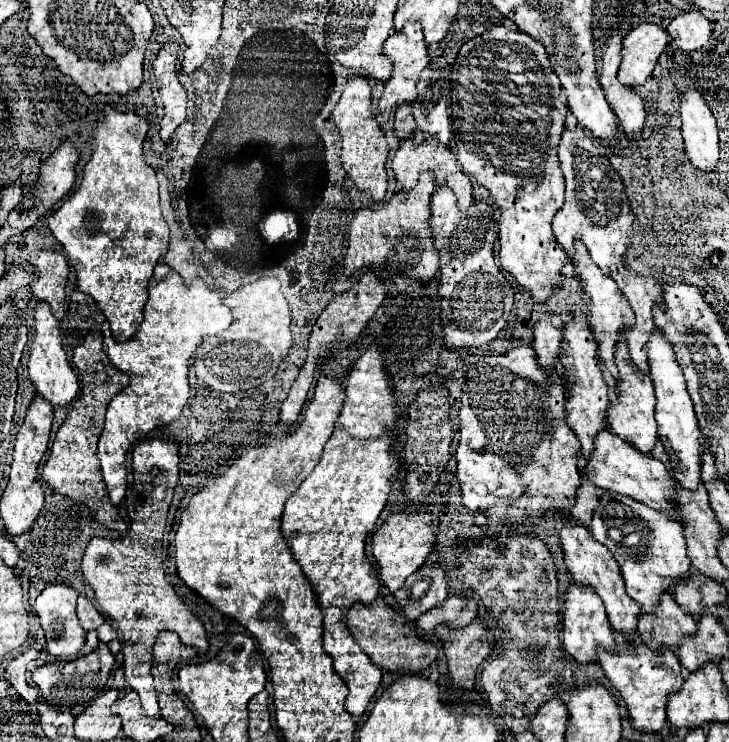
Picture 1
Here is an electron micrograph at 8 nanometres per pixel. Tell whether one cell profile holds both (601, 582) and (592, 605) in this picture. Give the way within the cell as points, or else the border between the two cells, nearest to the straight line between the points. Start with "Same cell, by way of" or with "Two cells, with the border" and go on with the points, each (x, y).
Two cells, with the border (572, 583), (593, 588), (596, 594), (600, 595), (610, 626), (617, 636)

